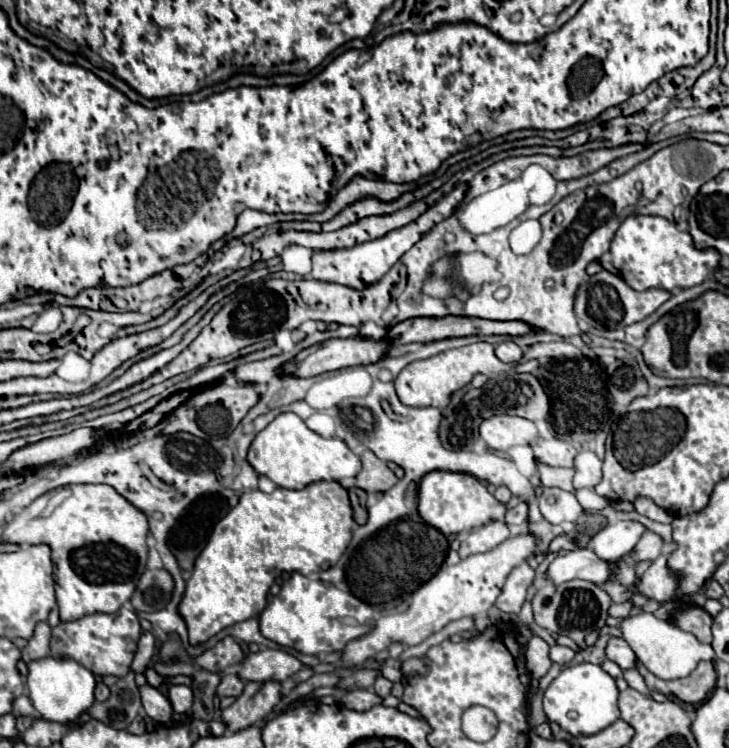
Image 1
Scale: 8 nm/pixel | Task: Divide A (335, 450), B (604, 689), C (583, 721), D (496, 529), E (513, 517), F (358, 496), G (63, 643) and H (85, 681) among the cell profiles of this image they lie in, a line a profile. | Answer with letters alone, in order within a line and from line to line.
A
B C
D
E
F
G
H

